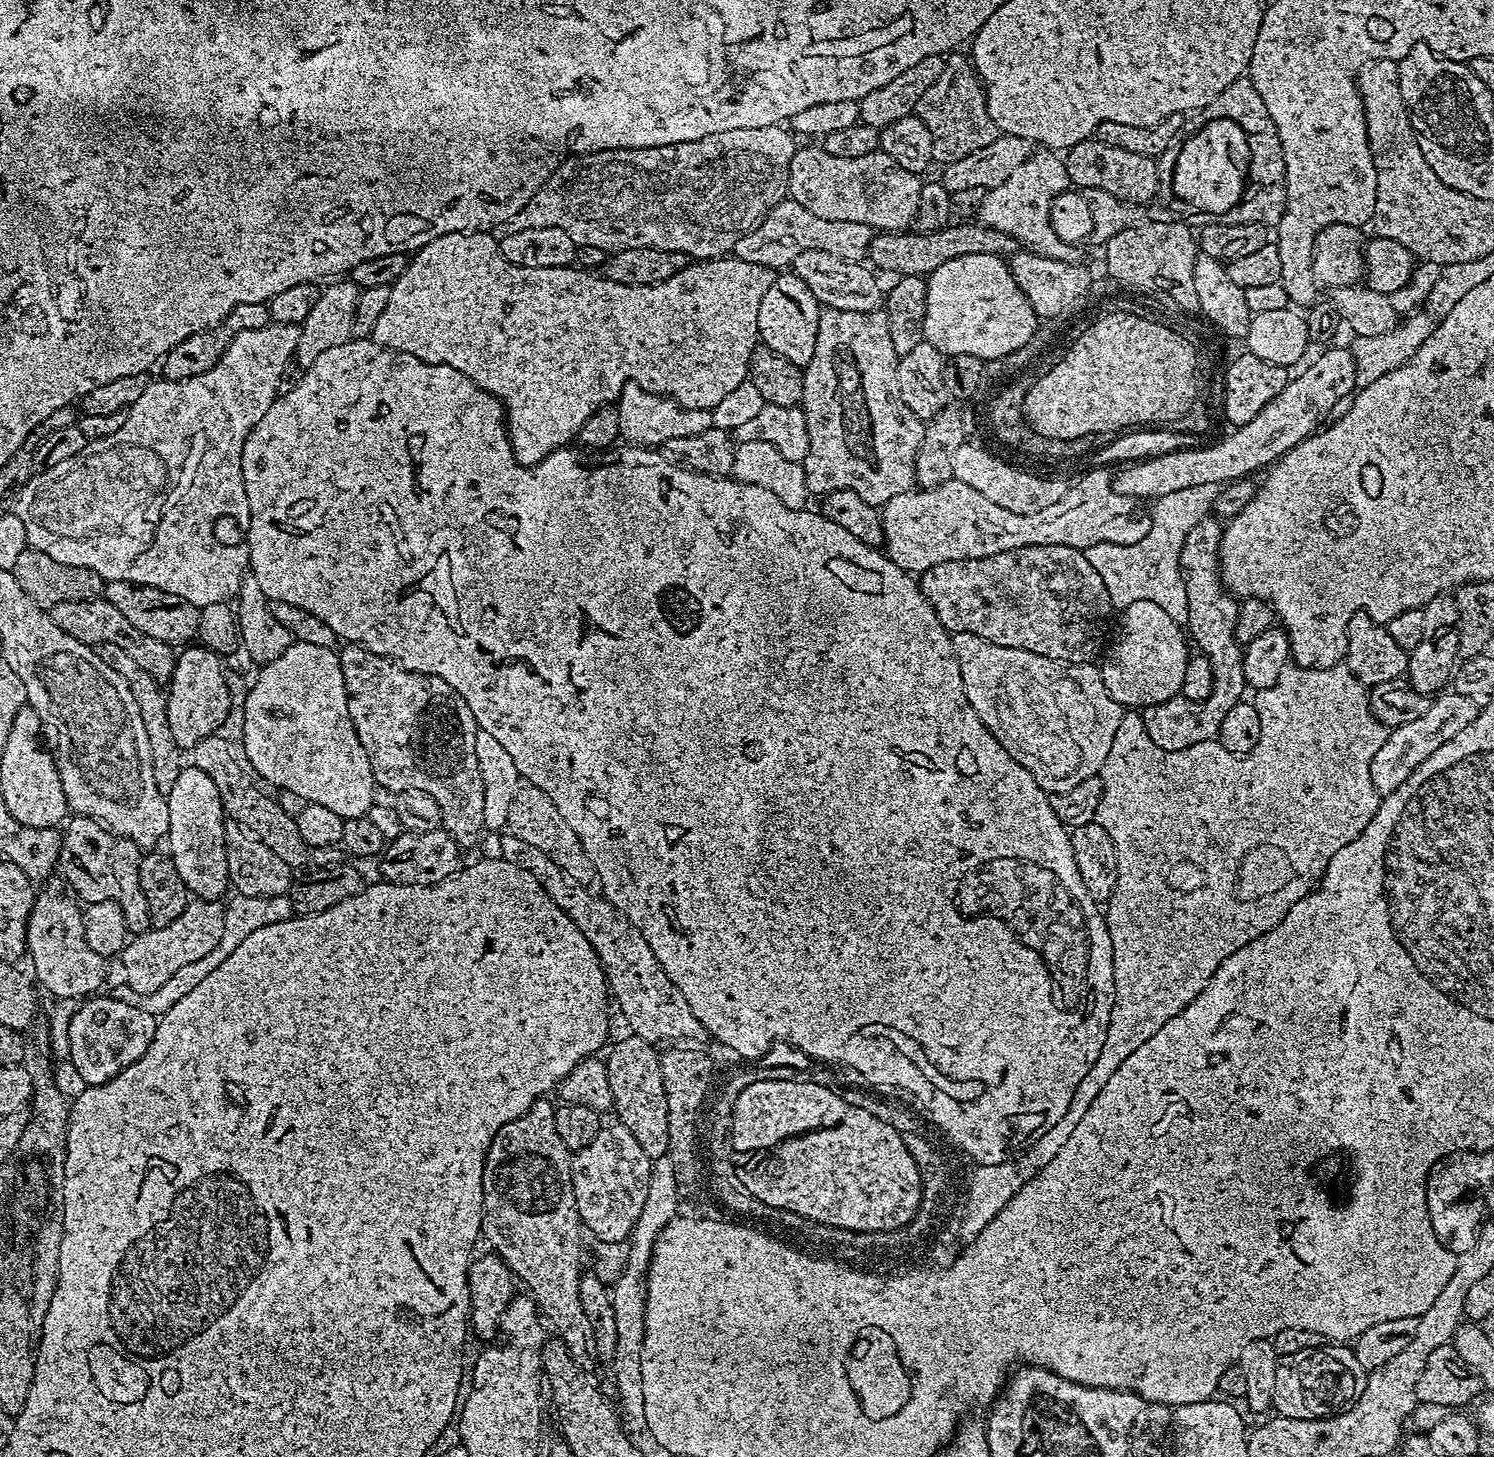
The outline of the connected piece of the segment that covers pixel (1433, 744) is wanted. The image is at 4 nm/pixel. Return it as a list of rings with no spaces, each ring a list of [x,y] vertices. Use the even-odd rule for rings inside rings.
[[[1455,690],[1441,691],[1422,718],[1414,718],[1414,722],[1406,722],[1406,726],[1391,729],[1386,742],[1378,746],[1378,754],[1374,754],[1370,762],[1370,778],[1376,791],[1385,797],[1398,790],[1398,786],[1402,786],[1402,782],[1406,782],[1406,778],[1410,778],[1410,774],[1414,774],[1414,770],[1418,770],[1418,766],[1438,750],[1438,746],[1453,743],[1457,736],[1472,727],[1477,718],[1478,709],[1470,698],[1462,698],[1462,694]]]

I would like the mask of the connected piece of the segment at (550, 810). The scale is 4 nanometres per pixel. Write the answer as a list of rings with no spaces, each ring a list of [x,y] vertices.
[[[531,786],[521,787],[520,793],[514,798],[514,806],[510,806],[508,828],[511,835],[522,838],[530,842],[530,846],[542,850],[542,854],[546,854],[546,858],[554,862],[554,866],[561,868],[575,883],[587,885],[593,883],[596,871],[590,862],[590,854],[586,854],[578,834],[570,830],[566,818],[558,814],[558,806],[554,806],[554,802],[550,802],[550,798],[542,794],[542,790]]]

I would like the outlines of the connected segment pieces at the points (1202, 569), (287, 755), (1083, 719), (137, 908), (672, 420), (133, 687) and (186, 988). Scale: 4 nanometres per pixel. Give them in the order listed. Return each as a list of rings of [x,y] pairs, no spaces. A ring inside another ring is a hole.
[[[1206,515],[1197,521],[1186,534],[1180,551],[1180,573],[1186,584],[1184,604],[1188,608],[1186,628],[1194,644],[1196,639],[1200,647],[1197,648],[1199,655],[1205,656],[1210,662],[1212,689],[1205,700],[1191,701],[1184,695],[1172,696],[1166,702],[1151,704],[1149,708],[1143,709],[1146,734],[1150,734],[1154,746],[1167,752],[1186,750],[1198,742],[1217,739],[1222,718],[1226,718],[1231,707],[1245,699],[1246,685],[1242,674],[1244,650],[1234,634],[1234,622],[1238,622],[1240,606],[1237,597],[1220,580],[1218,551],[1222,524],[1212,519],[1211,515]]]
[[[296,640],[259,671],[248,697],[242,700],[245,720],[242,756],[251,771],[261,781],[269,780],[274,787],[285,788],[300,802],[330,806],[334,814],[345,820],[368,815],[370,806],[377,799],[378,785],[372,773],[372,759],[362,746],[350,718],[346,682],[342,678],[337,649]]]
[[[953,632],[951,637],[964,688],[970,682],[972,684],[970,690],[972,690],[976,680],[980,682],[980,678],[976,676],[998,678],[1000,732],[1003,739],[1014,749],[1017,762],[1026,766],[1030,774],[1034,774],[1034,782],[1038,782],[1038,786],[1042,786],[1049,794],[1061,792],[1070,790],[1078,786],[1078,782],[1086,782],[1086,778],[1099,773],[1100,767],[1106,762],[1106,754],[1110,754],[1114,746],[1114,734],[1118,734],[1118,722],[1122,722],[1125,709],[1118,702],[1114,702],[1114,698],[1110,698],[1106,690],[1106,682],[1102,682],[1102,674],[1095,663],[1071,664],[1065,660],[1051,660],[1030,650],[994,646],[994,642],[986,642],[986,638],[978,638],[978,634]]]
[[[73,815],[62,835],[66,857],[62,868],[68,871],[68,880],[77,892],[75,895],[81,901],[88,900],[89,905],[112,900],[123,910],[129,929],[136,934],[143,933],[152,924],[152,915],[140,881],[140,847],[85,816]]]
[[[634,383],[625,384],[614,401],[616,430],[632,446],[662,446],[670,438],[686,438],[713,427],[712,414],[707,408],[684,408],[677,400],[660,396]]]
[[[101,644],[98,651],[106,666],[122,674],[122,678],[130,686],[130,694],[134,694],[134,702],[138,702],[138,714],[142,714],[142,726],[146,726],[146,739],[150,742],[150,762],[154,762],[154,782],[157,783],[158,790],[165,794],[174,790],[174,782],[180,771],[186,767],[186,760],[185,757],[184,760],[180,757],[183,756],[182,749],[178,742],[174,742],[174,734],[170,730],[168,697],[165,689],[153,676],[146,674],[146,670],[142,670],[142,666],[138,666],[138,662],[134,662],[134,658],[130,658],[130,654],[122,650],[122,646]]]
[[[236,894],[233,897],[233,900],[224,908],[222,942],[206,958],[202,958],[190,966],[182,966],[182,970],[178,970],[178,974],[174,974],[174,978],[170,978],[170,982],[166,982],[166,986],[156,990],[154,994],[143,997],[142,1006],[147,1012],[153,1014],[169,1012],[179,1000],[186,998],[186,994],[190,994],[190,990],[194,990],[206,977],[210,976],[212,970],[217,968],[224,959],[230,954],[234,954],[234,950],[238,950],[238,946],[242,946],[242,942],[246,942],[246,938],[250,938],[250,934],[254,934],[254,930],[262,930],[262,926],[270,926],[274,922],[286,922],[294,914],[292,901],[288,896],[254,898]]]

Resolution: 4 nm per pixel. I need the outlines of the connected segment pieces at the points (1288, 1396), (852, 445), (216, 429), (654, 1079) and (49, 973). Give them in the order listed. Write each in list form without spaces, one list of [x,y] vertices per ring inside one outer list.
[[[1321,1346],[1302,1350],[1302,1354],[1277,1359],[1272,1408],[1276,1416],[1322,1420],[1351,1408],[1362,1390],[1366,1390],[1367,1381],[1368,1373],[1358,1366],[1358,1358],[1351,1347]]]
[[[828,308],[821,314],[820,321],[817,324],[815,321],[810,355],[802,368],[804,389],[800,395],[800,404],[804,409],[806,434],[808,435],[808,453],[802,463],[809,493],[816,494],[817,492],[817,494],[823,494],[845,488],[846,490],[854,490],[854,494],[859,494],[862,498],[866,498],[866,502],[882,506],[885,501],[894,498],[894,494],[913,491],[916,475],[914,462],[916,460],[917,446],[921,442],[919,438],[921,427],[919,426],[918,416],[913,414],[910,406],[906,406],[900,401],[895,388],[892,387],[892,363],[894,361],[896,361],[896,349],[893,337],[889,334],[885,325],[881,321],[879,324],[874,317],[867,316],[864,312],[851,312],[848,308]]]
[[[269,322],[264,326],[236,333],[212,368],[197,376],[185,380],[156,378],[153,384],[152,381],[145,383],[142,394],[138,394],[136,401],[121,419],[120,425],[110,435],[89,440],[82,450],[78,450],[78,454],[33,471],[30,479],[20,487],[14,501],[14,511],[18,518],[22,518],[22,526],[26,526],[28,547],[42,550],[42,554],[50,554],[54,562],[66,562],[66,566],[86,566],[106,582],[125,580],[166,590],[166,594],[178,594],[178,598],[186,598],[186,602],[199,609],[214,602],[231,601],[240,591],[240,584],[249,571],[250,502],[246,498],[246,486],[242,478],[242,446],[246,442],[248,432],[260,421],[262,414],[276,399],[278,370],[293,355],[292,351],[297,351],[299,342],[300,330],[297,325]]]
[[[631,1034],[625,1037],[625,1040],[618,1041],[616,1045],[613,1043],[607,1049],[608,1056],[606,1055],[615,1119],[624,1124],[630,1134],[634,1134],[638,1146],[646,1150],[653,1162],[663,1160],[668,1155],[670,1126],[667,1125],[666,1086],[662,1082],[661,1053],[657,1045],[642,1038]]]
[[[52,888],[49,892],[41,891],[37,895],[29,924],[28,952],[32,956],[33,966],[36,967],[34,976],[39,987],[43,991],[45,988],[52,996],[76,1000],[79,996],[88,998],[99,993],[96,991],[103,986],[104,979],[108,976],[108,968],[104,965],[107,964],[105,957],[96,953],[88,943],[86,916],[82,908],[80,912],[81,905],[69,896],[64,896],[60,888]]]

